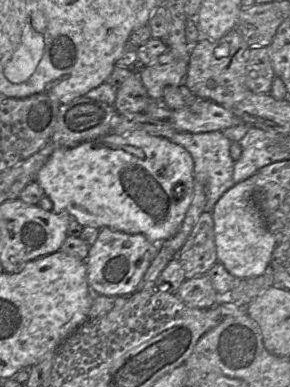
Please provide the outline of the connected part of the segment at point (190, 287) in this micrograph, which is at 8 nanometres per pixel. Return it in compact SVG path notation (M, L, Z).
M207 273L186 279L175 294L190 308L209 309L217 304L217 291Z

